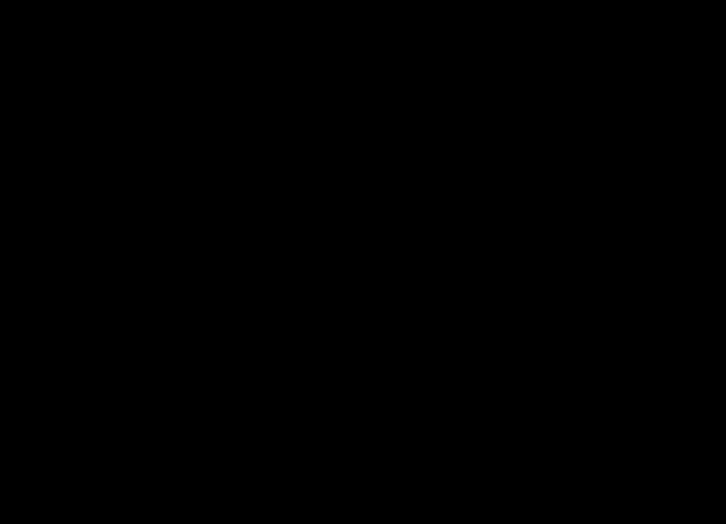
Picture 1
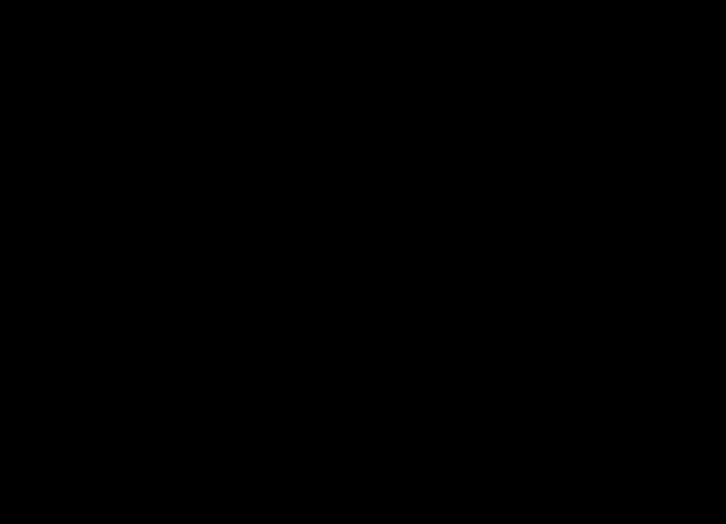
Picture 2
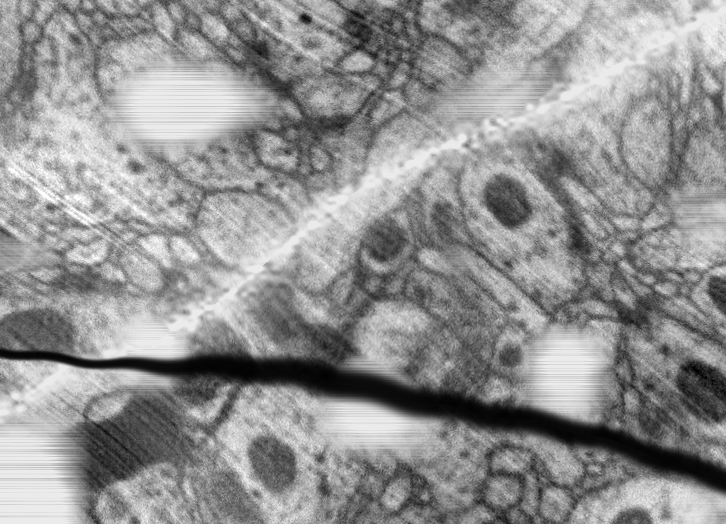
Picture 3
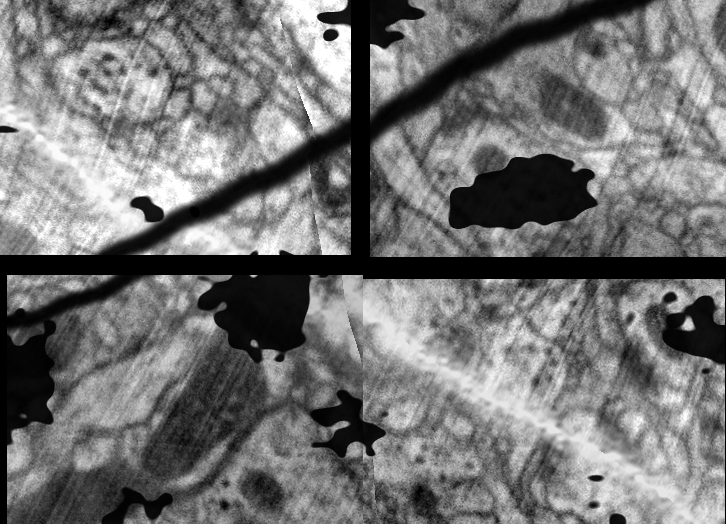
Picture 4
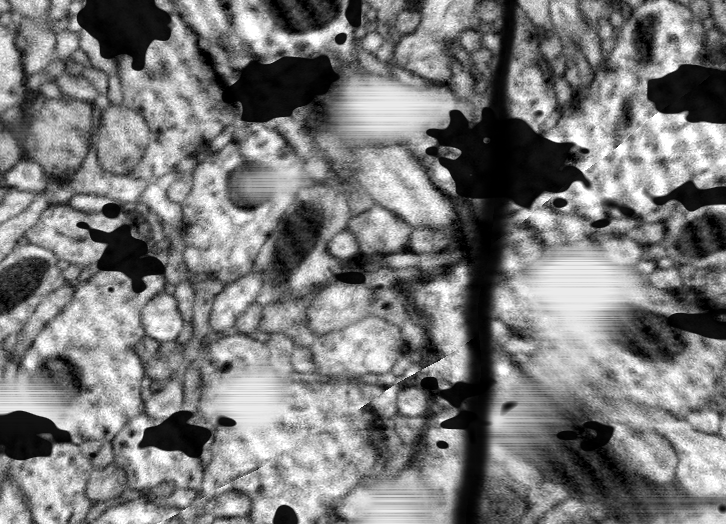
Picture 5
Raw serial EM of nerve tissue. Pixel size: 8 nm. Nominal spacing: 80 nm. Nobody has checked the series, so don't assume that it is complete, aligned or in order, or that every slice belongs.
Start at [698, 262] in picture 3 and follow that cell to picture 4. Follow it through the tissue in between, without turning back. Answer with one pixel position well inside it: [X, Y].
[692, 181]

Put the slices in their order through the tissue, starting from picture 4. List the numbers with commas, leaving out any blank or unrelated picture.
4, 3, 5

